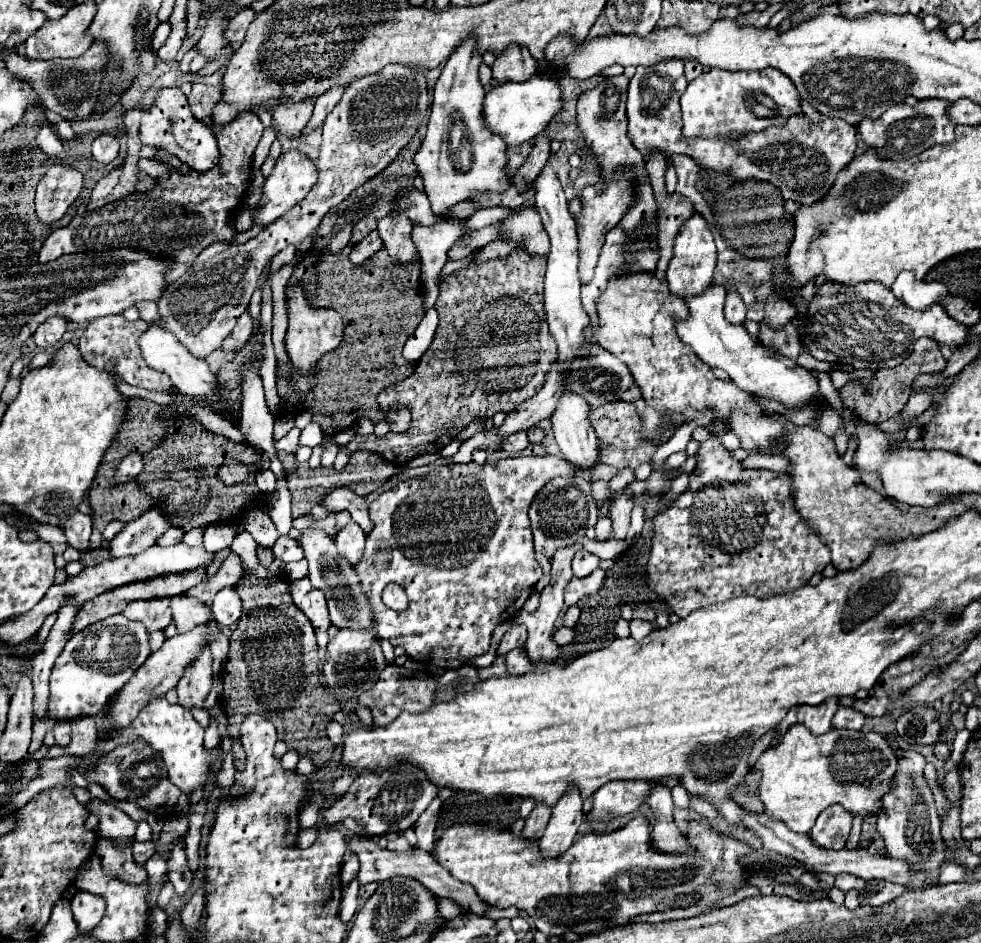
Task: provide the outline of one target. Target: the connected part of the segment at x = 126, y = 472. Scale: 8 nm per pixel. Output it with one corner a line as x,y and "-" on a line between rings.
132,452
120,462
114,478
118,482
128,482
128,480
134,480
140,472
142,472
142,456
138,452

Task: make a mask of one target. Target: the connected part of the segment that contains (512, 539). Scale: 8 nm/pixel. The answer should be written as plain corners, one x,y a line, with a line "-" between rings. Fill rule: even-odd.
542,454
542,456
510,456
500,460
496,466
484,464
478,466
476,462
470,464
456,464
456,466
446,466
446,468
434,468
430,474
420,476
420,478
410,478
406,482
400,482
398,486
394,486
392,490
382,492
368,508
370,508
370,520
374,520
374,528
372,532
366,534
366,548
364,548
364,556
362,560
354,566
354,572
360,578
362,584
362,592
366,592
366,598
370,600
370,612
372,612
372,626
376,628
380,638
390,640
392,646
402,646
406,650
406,654
420,662
422,666
436,666
442,670
452,670
458,668
462,664
468,664
472,658
482,656
490,650
490,638
494,628
516,616
522,608
522,604
526,602
526,598
530,596
532,588
536,586
536,582
542,576
542,568
534,558
534,546
532,546
532,530
530,530
530,520
528,520
528,510
530,504
534,500
534,494
540,492
548,482
552,482
554,478
576,478
578,474
584,474
584,478
590,478
590,474
594,472
594,468
578,468
576,464
570,464
568,460
560,458
560,456
550,456
550,454
-
396,582
400,584
406,594
408,594
408,608
402,612
390,610
384,606
382,602
382,590
386,584

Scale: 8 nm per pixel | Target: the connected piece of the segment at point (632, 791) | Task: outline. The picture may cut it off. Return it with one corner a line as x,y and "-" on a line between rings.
616,780
614,784
604,784
594,792
592,818
614,818
628,812
634,812
650,790
648,780

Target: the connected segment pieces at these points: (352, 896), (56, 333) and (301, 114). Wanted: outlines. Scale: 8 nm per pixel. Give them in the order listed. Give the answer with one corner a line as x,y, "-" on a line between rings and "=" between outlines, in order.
354,878
354,880
346,886
346,890
344,890
344,898
342,898
342,904
340,904
340,918
342,918
344,922
350,922
352,916
356,914
358,906
360,906
358,886
360,886
360,882
=
54,316
54,318
48,318
46,322
42,322
38,326
38,330
34,332
34,340
36,340
36,346
38,348
52,348
60,342
62,334
66,332
66,326
68,326
68,320
66,318
60,318
60,316
=
304,100
296,104
280,104
272,110
272,126
280,136
296,138
302,134
302,128
308,124
312,116
314,100

